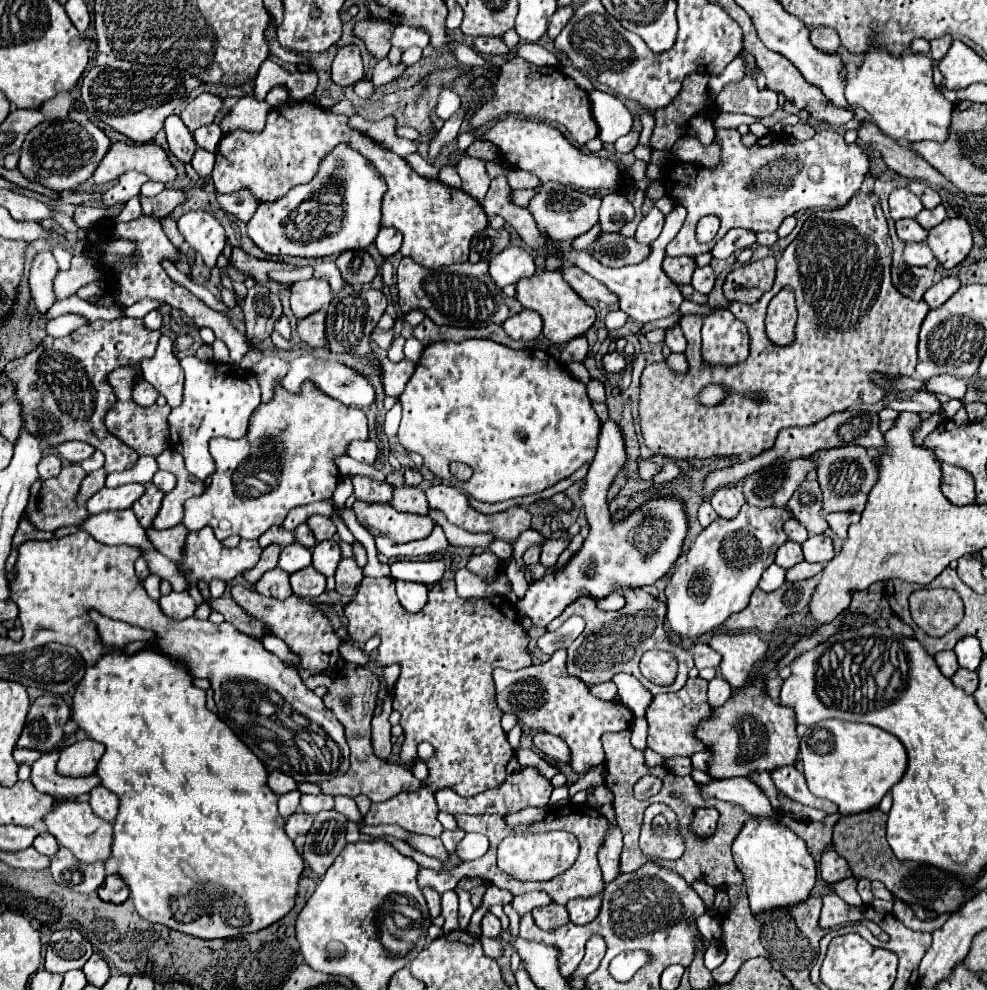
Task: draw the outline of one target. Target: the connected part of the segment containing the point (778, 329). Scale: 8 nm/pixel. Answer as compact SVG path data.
M784 287L768 305L766 313L766 335L774 345L788 345L794 339L794 327L796 327L798 311L796 311L796 299L794 289Z

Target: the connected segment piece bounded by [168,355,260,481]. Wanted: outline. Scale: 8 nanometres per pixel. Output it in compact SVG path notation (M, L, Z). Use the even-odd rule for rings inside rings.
M194 355L180 361L186 381L184 381L184 399L178 407L172 409L168 417L170 425L170 443L174 447L174 435L178 435L176 449L186 461L186 469L198 479L206 481L214 475L216 465L208 451L208 441L212 437L230 437L240 439L246 433L248 419L252 411L260 405L260 387L256 379L240 369L238 365L224 365L214 361L200 361Z

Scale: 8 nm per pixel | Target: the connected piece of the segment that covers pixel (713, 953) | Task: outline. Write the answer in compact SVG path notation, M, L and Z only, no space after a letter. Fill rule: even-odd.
M710 945L708 951L706 951L706 955L704 955L704 965L706 965L710 971L714 971L718 965L722 965L722 961L724 961L724 951L722 951L722 947Z

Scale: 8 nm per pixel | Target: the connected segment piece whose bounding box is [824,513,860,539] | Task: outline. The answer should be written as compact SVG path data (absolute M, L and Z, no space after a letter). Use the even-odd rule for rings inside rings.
M828 513L824 515L824 519L828 521L830 529L840 537L840 539L846 539L846 533L848 533L848 527L856 521L860 521L860 515L858 513Z

